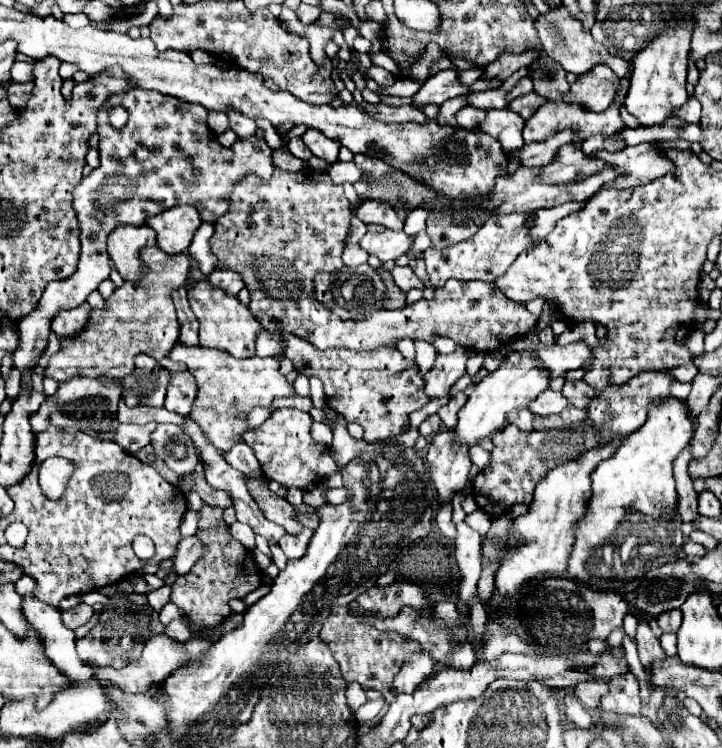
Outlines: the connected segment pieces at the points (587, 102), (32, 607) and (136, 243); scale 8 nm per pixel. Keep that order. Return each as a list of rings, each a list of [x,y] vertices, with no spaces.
[[[596,65],[592,71],[580,75],[574,85],[570,85],[568,95],[564,95],[566,103],[580,103],[590,111],[604,111],[614,95],[618,93],[620,79],[606,65]]]
[[[24,595],[22,597],[22,613],[24,613],[24,619],[28,621],[28,625],[38,633],[42,645],[44,645],[44,655],[48,657],[48,661],[58,669],[62,671],[62,675],[66,675],[70,681],[74,683],[88,683],[88,679],[96,679],[96,667],[90,667],[86,665],[80,657],[78,657],[78,651],[76,651],[76,635],[70,627],[66,627],[62,623],[62,613],[58,607],[52,607],[48,603],[42,603],[38,601],[36,597],[30,597],[30,595]]]
[[[148,225],[116,227],[116,231],[108,235],[108,255],[114,259],[122,279],[128,279],[130,283],[140,281],[144,275],[140,249],[148,245],[156,245],[156,233]]]

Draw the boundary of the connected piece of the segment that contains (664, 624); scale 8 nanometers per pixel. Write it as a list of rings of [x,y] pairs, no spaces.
[[[678,609],[666,611],[666,613],[656,617],[656,621],[658,621],[658,625],[660,625],[660,629],[664,633],[676,633],[680,629],[680,619],[682,619],[682,615],[680,615]]]

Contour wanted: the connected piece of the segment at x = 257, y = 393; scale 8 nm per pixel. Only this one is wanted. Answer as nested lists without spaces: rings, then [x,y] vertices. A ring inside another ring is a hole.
[[[180,341],[172,347],[168,357],[172,361],[184,363],[188,371],[192,369],[198,393],[192,403],[190,419],[196,419],[196,423],[200,423],[200,429],[204,435],[208,435],[208,441],[222,453],[230,451],[234,443],[242,441],[242,435],[248,431],[246,417],[252,407],[270,407],[274,397],[294,395],[294,385],[288,383],[284,375],[280,375],[280,363],[274,357],[236,359],[226,351],[214,351],[202,345],[192,347]]]

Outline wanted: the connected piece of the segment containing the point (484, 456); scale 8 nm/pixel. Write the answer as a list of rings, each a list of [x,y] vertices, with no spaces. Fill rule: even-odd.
[[[476,446],[469,451],[470,458],[481,471],[490,464],[490,453],[485,451],[481,446]]]

